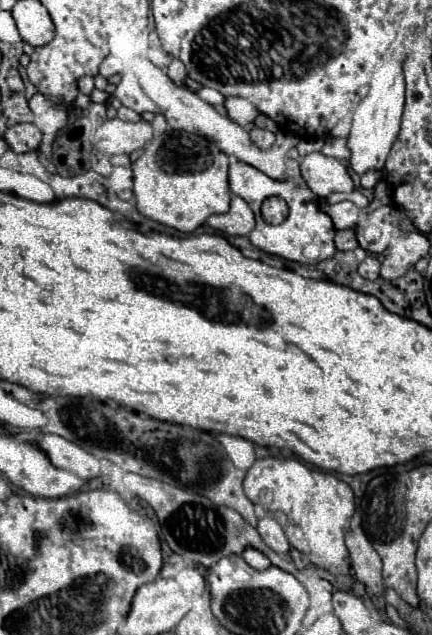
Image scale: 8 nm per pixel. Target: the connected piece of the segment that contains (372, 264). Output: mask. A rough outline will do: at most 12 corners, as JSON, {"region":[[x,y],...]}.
{"region":[[373,255],[359,263],[359,275],[377,279],[381,263]]}

